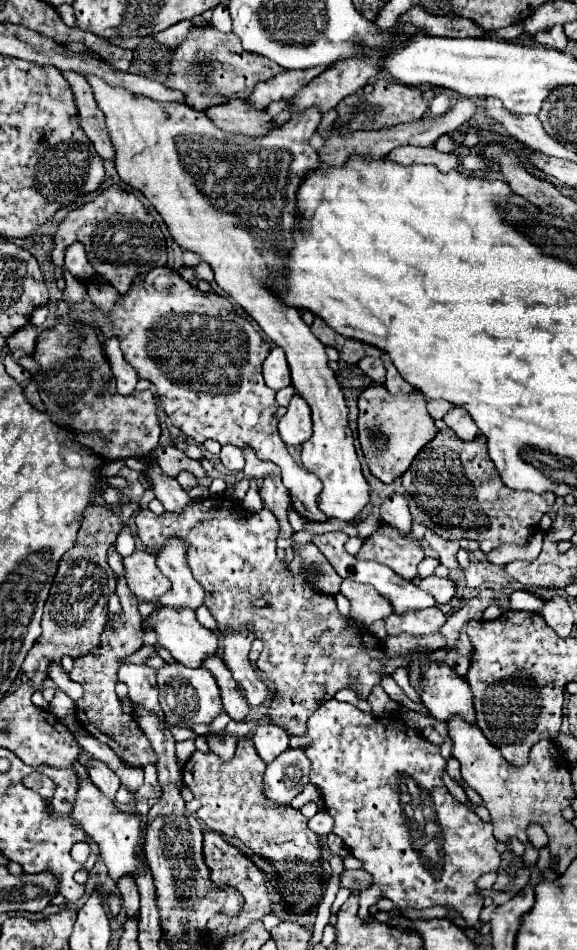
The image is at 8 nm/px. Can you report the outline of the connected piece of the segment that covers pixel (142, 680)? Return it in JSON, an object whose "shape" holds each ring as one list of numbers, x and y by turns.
{"shape":[[124,663,118,669,118,679,128,685,128,697,132,703,144,705,148,711,154,711,158,717,162,717,154,673,156,671,148,665]]}

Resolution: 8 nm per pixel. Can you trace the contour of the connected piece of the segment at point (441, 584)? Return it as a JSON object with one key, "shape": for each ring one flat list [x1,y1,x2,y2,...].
{"shape":[[438,575,424,577,420,579,418,587,428,591,436,599,436,603,448,603,456,595,456,583,448,577,438,577]]}

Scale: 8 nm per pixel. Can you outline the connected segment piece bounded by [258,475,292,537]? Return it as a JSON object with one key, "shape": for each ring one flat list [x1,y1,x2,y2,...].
{"shape":[[268,475,268,477,264,477,264,483,262,483,262,487,258,489,258,493,260,493,260,497,262,497,264,507,270,509,270,511,278,517,280,527,282,527,280,535,282,535,282,537,290,537,290,535,292,535,292,527,290,527,290,523,288,523,286,511,288,511,288,507,290,507,292,501,290,501,290,493,288,493,288,489,284,487,280,475]]}

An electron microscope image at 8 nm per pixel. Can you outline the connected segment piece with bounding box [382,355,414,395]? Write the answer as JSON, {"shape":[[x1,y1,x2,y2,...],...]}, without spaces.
{"shape":[[382,355,382,363,384,363,384,367,386,367,386,389,390,391,390,393,412,393,414,391,414,387,410,385,410,383,404,383,404,379,400,377,400,373,396,371,396,367,392,365,392,361,388,359,388,355]]}

